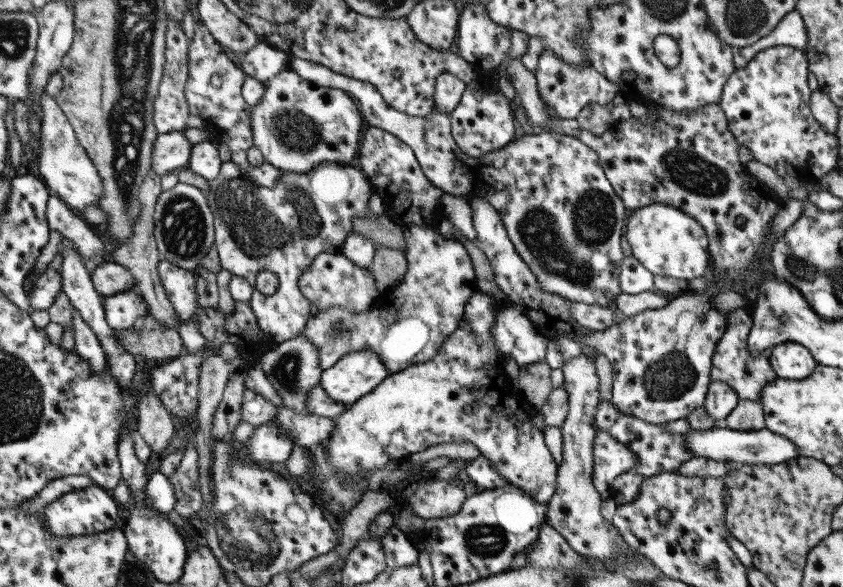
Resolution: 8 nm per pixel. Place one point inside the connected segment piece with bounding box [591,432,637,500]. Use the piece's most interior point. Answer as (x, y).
(610, 458)

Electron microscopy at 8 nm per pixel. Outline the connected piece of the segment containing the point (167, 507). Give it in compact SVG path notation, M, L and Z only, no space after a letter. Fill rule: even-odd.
M157 470L151 473L147 478L143 495L142 502L145 507L161 515L172 515L173 488L167 476L163 476Z

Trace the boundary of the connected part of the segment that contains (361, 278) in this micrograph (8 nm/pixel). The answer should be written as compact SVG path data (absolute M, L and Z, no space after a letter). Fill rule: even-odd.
M319 253L299 276L297 287L313 310L339 305L351 312L359 313L376 305L380 297L369 268L355 265L340 253Z

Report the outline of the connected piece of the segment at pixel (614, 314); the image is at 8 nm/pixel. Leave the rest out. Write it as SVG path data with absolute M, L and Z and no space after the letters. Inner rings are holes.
M569 302L569 315L579 323L592 331L602 331L626 318L618 309L611 311L606 306L598 304L583 304L581 302Z

